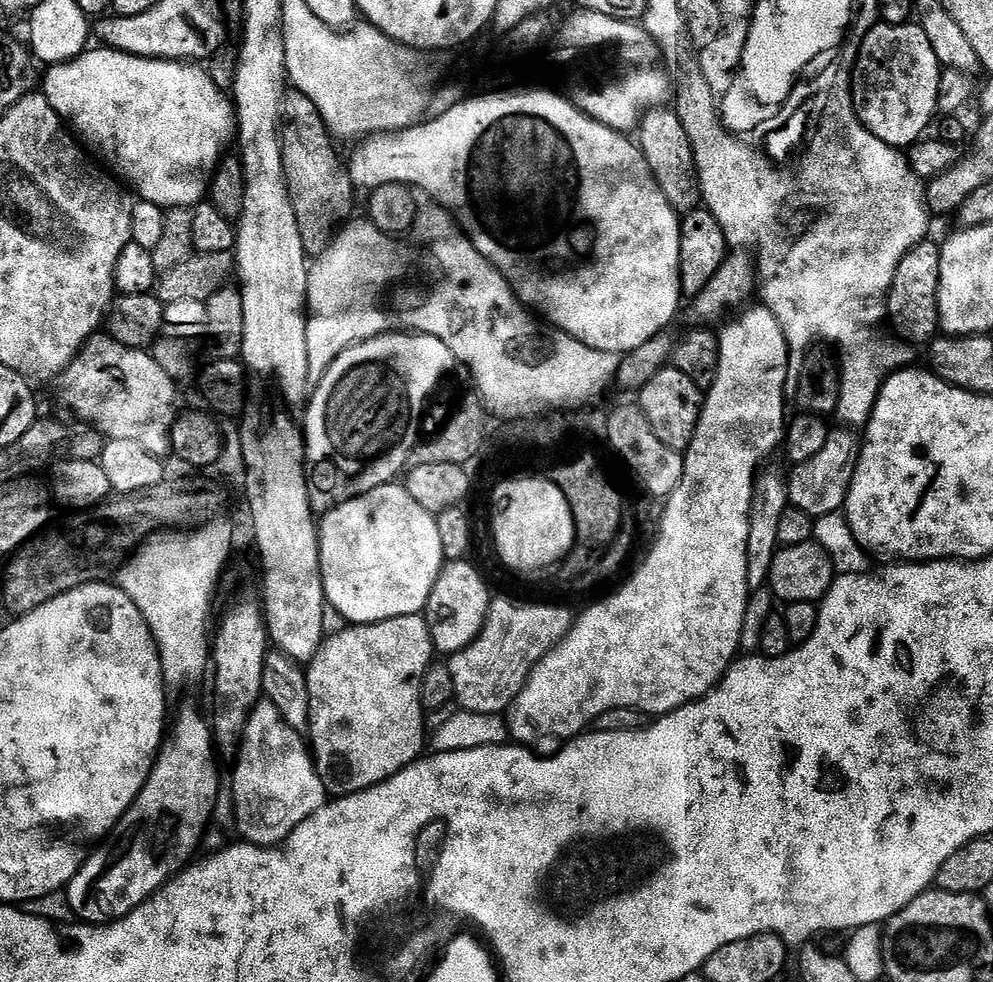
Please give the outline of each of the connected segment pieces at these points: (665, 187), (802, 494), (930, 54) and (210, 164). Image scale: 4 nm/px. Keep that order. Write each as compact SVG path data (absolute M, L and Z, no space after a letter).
M665 106L649 112L640 121L638 135L640 135L638 147L643 152L662 194L666 194L672 209L681 217L685 217L701 207L698 173L695 169L690 138L686 134L681 118L676 115L675 111Z
M829 431L822 450L808 461L797 463L792 468L792 477L789 475L786 480L791 507L813 518L839 513L848 503L848 491L860 456L861 441L855 431L840 431Z
M883 22L877 23L875 28L871 28L866 34L864 41L860 43L860 49L856 55L852 65L852 108L856 112L857 118L860 119L860 124L865 132L874 134L874 138L880 139L882 142L889 144L897 150L907 150L912 147L916 141L925 135L923 133L932 124L932 119L937 119L937 104L939 102L939 80L942 73L942 65L938 54L934 54L934 49L930 46L930 41L926 38L926 31L919 23L909 22L907 24L886 24Z
M96 46L93 52L91 52L91 50L81 52L75 60L68 60L64 64L51 65L51 67L45 71L48 73L45 74L44 72L42 76L42 95L47 98L50 102L50 106L60 115L61 121L63 121L65 125L70 126L71 131L75 133L89 149L92 147L93 150L105 160L103 163L107 165L125 185L130 186L131 191L135 193L141 201L154 203L163 210L192 210L203 196L205 198L210 188L210 181L213 179L213 175L221 163L222 159L220 159L220 155L223 154L224 147L230 142L232 144L234 137L237 135L235 105L231 97L226 92L224 94L221 91L221 85L216 83L208 72L206 74L200 68L202 67L192 62L148 59L146 57L131 56L130 53L116 51L112 48Z

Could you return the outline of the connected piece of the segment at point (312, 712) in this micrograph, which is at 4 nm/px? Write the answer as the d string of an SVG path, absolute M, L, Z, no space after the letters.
M423 615L399 616L377 624L344 626L341 632L334 633L332 637L329 635L320 645L316 656L306 668L308 703L308 733L306 736L310 741L310 755L316 765L316 772L329 797L352 796L355 792L373 788L375 784L383 784L394 774L398 774L404 768L409 768L411 764L415 764L417 760L421 759L422 753L425 751L423 748L426 748L426 732L424 736L426 712L421 708L420 694L421 687L430 672L428 671L428 663L431 662L432 656L434 657L432 635L428 629L428 621Z

